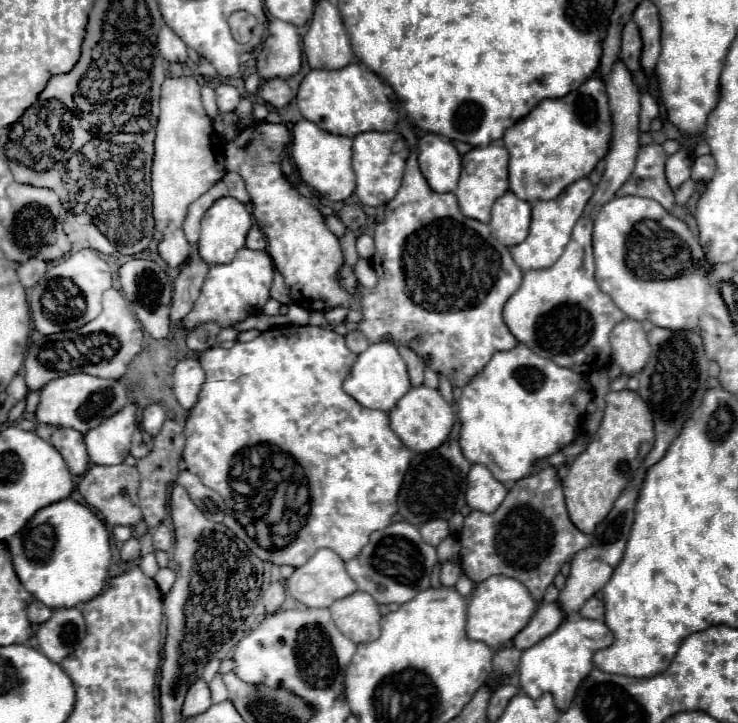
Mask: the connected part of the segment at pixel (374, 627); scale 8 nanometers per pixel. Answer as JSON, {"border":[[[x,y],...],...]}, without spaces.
{"border":[[[354,591],[352,595],[334,601],[330,613],[338,629],[342,629],[342,633],[346,633],[354,643],[374,641],[380,633],[378,603],[364,591]]]}

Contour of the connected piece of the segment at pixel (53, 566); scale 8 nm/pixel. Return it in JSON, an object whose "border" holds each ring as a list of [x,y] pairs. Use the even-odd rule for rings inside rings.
{"border":[[[70,497],[42,507],[8,541],[8,547],[22,585],[50,609],[76,607],[96,597],[104,589],[112,561],[106,525],[86,505]]]}

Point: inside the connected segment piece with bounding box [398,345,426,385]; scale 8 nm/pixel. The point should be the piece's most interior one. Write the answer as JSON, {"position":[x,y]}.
{"position":[416,366]}

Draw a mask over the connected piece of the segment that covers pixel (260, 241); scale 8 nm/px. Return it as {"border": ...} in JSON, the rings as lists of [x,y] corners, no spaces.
{"border":[[[256,225],[246,235],[246,247],[248,249],[266,249],[266,239],[264,239],[262,231]]]}

